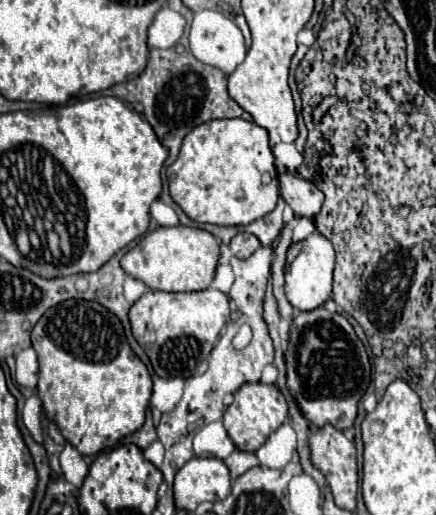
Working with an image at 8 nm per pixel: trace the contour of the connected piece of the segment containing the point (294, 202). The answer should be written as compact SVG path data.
M288 172L282 174L278 180L286 204L294 210L298 218L314 220L316 214L320 214L320 208L324 204L324 194L320 188L316 188L314 182L308 182L298 174L292 176Z

